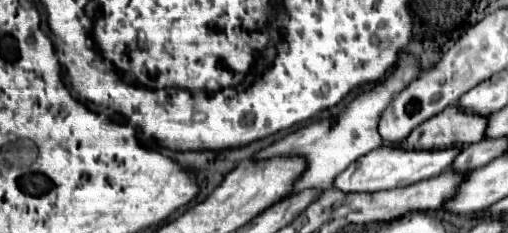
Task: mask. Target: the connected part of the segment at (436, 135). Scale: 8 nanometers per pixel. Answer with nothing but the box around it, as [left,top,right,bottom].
[403,106,487,148]

